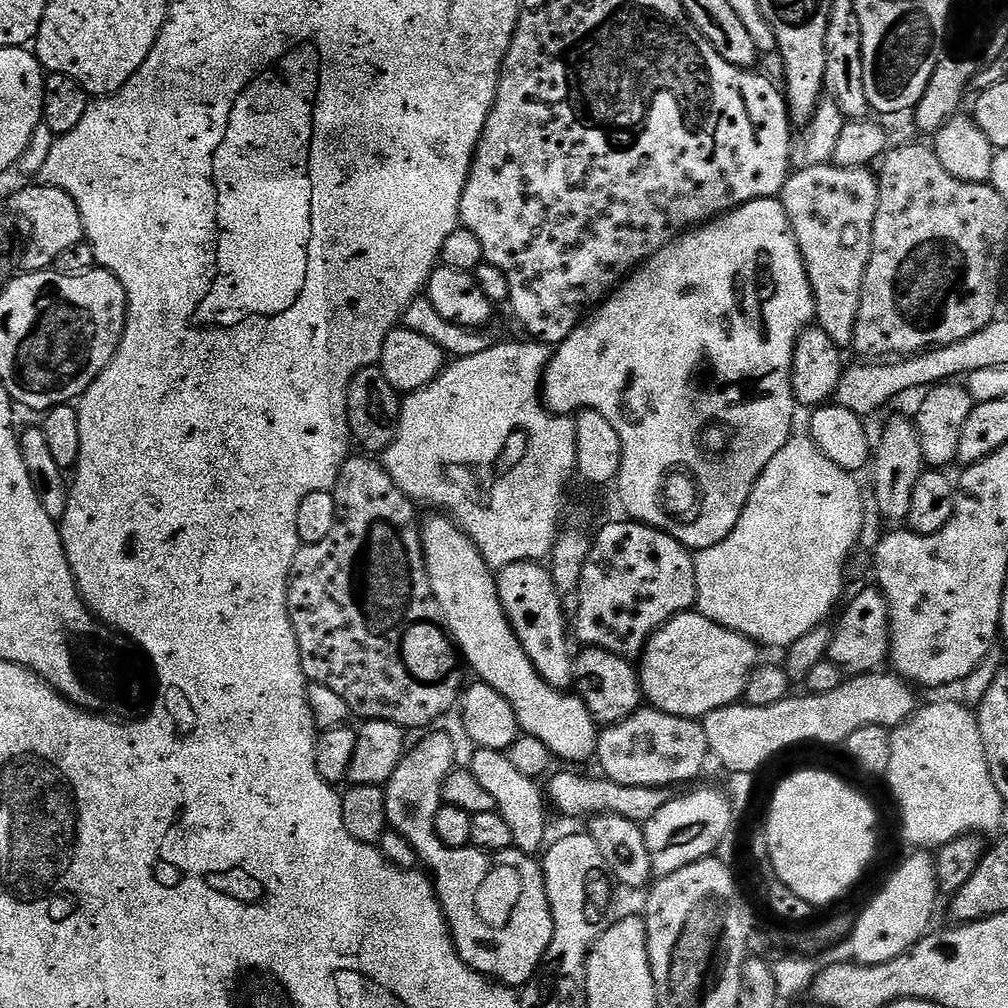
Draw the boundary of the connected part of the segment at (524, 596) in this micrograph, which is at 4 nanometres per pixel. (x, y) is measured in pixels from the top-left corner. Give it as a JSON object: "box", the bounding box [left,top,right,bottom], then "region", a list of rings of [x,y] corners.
{"box":[496,561,574,689],"region":[[[537,561],[514,562],[499,569],[496,585],[506,618],[538,674],[550,686],[571,689],[574,684],[574,648],[568,645],[570,624],[564,621],[564,601],[554,586],[551,571]]]}

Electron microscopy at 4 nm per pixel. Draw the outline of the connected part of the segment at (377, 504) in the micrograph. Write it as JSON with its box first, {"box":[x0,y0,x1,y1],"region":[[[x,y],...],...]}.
{"box":[288,454,466,730],"region":[[[352,454],[352,455],[349,455],[349,458],[348,458],[348,461],[347,461],[347,462],[345,462],[345,463],[344,463],[344,465],[343,465],[343,466],[342,466],[342,470],[341,470],[341,471],[340,471],[340,473],[339,473],[339,474],[338,474],[338,482],[337,482],[337,483],[336,483],[336,486],[335,486],[335,489],[334,489],[334,495],[335,495],[335,497],[336,497],[336,521],[335,521],[335,522],[334,522],[334,530],[330,530],[330,535],[329,535],[329,536],[327,536],[327,538],[322,538],[322,542],[314,542],[314,543],[313,543],[313,544],[306,544],[306,545],[303,545],[303,546],[301,546],[301,548],[300,548],[300,549],[299,549],[299,550],[298,550],[298,554],[297,554],[297,555],[296,555],[296,557],[295,557],[295,558],[294,558],[294,566],[293,566],[293,567],[292,567],[292,569],[291,569],[291,570],[290,570],[290,574],[289,574],[289,575],[288,575],[288,613],[289,613],[289,614],[290,614],[290,622],[291,622],[291,623],[292,623],[292,625],[293,625],[293,626],[294,626],[294,634],[295,634],[295,635],[296,635],[296,637],[297,637],[297,638],[298,638],[298,650],[299,650],[299,651],[300,651],[300,657],[301,657],[301,658],[302,658],[302,670],[303,670],[303,671],[304,671],[304,677],[305,677],[305,678],[307,678],[307,679],[308,679],[308,681],[310,681],[310,682],[311,682],[311,683],[314,683],[314,684],[321,684],[321,685],[322,685],[322,686],[326,686],[326,687],[328,687],[328,689],[329,689],[329,690],[335,690],[335,691],[336,691],[336,692],[337,692],[337,693],[338,693],[338,694],[339,694],[339,696],[340,696],[340,697],[342,697],[342,699],[343,699],[343,700],[345,700],[345,701],[346,701],[346,706],[347,706],[347,707],[348,707],[348,710],[349,710],[349,713],[351,713],[351,715],[352,715],[352,716],[353,716],[353,717],[356,717],[356,716],[361,716],[361,718],[362,718],[362,719],[361,719],[361,721],[364,721],[364,722],[367,722],[367,721],[370,721],[370,720],[385,720],[385,721],[386,721],[386,722],[390,722],[390,723],[391,723],[391,724],[398,724],[398,725],[400,725],[400,727],[401,727],[401,728],[403,728],[403,729],[405,729],[405,730],[411,730],[411,728],[424,728],[424,727],[425,727],[425,728],[424,728],[424,729],[427,729],[427,728],[428,728],[428,727],[429,727],[429,726],[432,726],[432,725],[428,725],[428,726],[427,726],[427,724],[432,724],[432,723],[434,723],[434,722],[435,722],[435,720],[436,720],[436,719],[438,719],[438,718],[439,718],[439,716],[444,716],[444,715],[446,715],[446,714],[447,714],[447,712],[448,712],[448,711],[450,711],[450,710],[451,710],[451,708],[452,708],[452,711],[453,711],[453,709],[455,709],[455,708],[456,708],[456,707],[457,707],[457,704],[458,704],[458,701],[459,701],[459,699],[460,699],[460,697],[461,697],[461,695],[462,695],[462,693],[463,693],[463,691],[464,691],[464,689],[465,689],[465,687],[466,687],[466,679],[465,679],[465,680],[464,680],[464,672],[465,672],[465,669],[464,669],[464,668],[463,668],[463,667],[461,667],[461,664],[462,664],[462,657],[461,657],[461,655],[460,655],[460,653],[459,653],[459,651],[458,651],[458,649],[457,649],[457,647],[456,647],[456,642],[455,642],[455,640],[453,640],[453,639],[452,639],[452,637],[451,637],[451,636],[449,636],[449,635],[448,635],[448,630],[447,630],[447,627],[446,627],[446,625],[445,625],[445,622],[444,622],[444,615],[443,615],[443,614],[442,614],[442,610],[441,610],[441,609],[440,609],[440,607],[439,607],[439,606],[438,606],[438,602],[437,602],[437,601],[436,601],[436,599],[435,599],[435,598],[434,598],[434,594],[433,594],[433,593],[432,593],[432,587],[431,587],[431,586],[430,586],[430,578],[429,578],[429,577],[428,577],[428,571],[427,571],[427,570],[426,570],[426,562],[425,562],[425,561],[424,561],[424,537],[423,537],[423,535],[422,535],[422,520],[421,520],[421,517],[419,517],[419,518],[418,518],[418,517],[416,517],[416,511],[418,511],[418,508],[417,508],[417,505],[416,505],[416,504],[415,504],[415,503],[414,503],[414,502],[413,502],[413,500],[411,500],[411,499],[410,499],[410,498],[409,498],[409,496],[407,496],[407,495],[406,495],[406,494],[402,494],[402,490],[398,490],[398,486],[397,486],[397,485],[396,485],[396,483],[395,483],[395,482],[394,482],[394,478],[390,478],[390,474],[389,474],[389,473],[388,473],[388,471],[386,471],[386,470],[385,470],[385,469],[384,469],[384,465],[383,465],[383,463],[381,463],[381,461],[380,461],[380,460],[379,460],[379,459],[376,459],[376,458],[369,458],[369,457],[368,457],[368,456],[367,456],[367,455],[364,455],[364,454],[359,454],[359,455],[360,455],[360,456],[356,456],[356,454]]]}

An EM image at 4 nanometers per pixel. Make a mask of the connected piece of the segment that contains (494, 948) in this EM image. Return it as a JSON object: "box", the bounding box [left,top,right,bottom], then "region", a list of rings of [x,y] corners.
{"box":[384,732,552,990],"region":[[[432,732],[424,736],[420,744],[407,749],[398,762],[394,774],[384,788],[388,827],[402,834],[414,846],[416,859],[430,873],[436,890],[436,897],[448,920],[452,940],[460,957],[476,972],[516,990],[528,983],[544,963],[544,955],[552,937],[552,911],[548,905],[548,891],[544,885],[544,870],[526,852],[509,850],[506,852],[481,852],[475,846],[466,848],[447,848],[434,830],[434,818],[438,818],[441,806],[440,788],[444,780],[457,767],[456,744],[448,732]]]}

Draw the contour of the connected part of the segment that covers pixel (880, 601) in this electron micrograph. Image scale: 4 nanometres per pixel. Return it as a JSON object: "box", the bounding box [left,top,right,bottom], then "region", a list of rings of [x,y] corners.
{"box":[827,587,892,677],"region":[[[871,587],[862,589],[860,596],[849,602],[848,609],[832,628],[827,659],[843,668],[849,677],[883,669],[892,650],[892,611],[888,609],[888,599],[879,587]]]}

